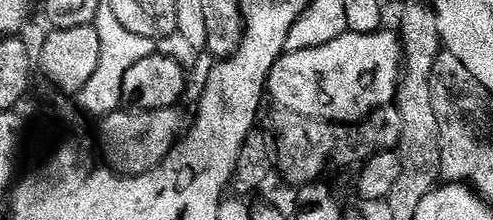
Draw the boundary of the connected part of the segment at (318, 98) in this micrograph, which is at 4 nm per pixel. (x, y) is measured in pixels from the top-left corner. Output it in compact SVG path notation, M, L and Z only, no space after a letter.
M379 30L368 34L347 32L337 37L336 40L329 41L328 44L320 45L319 48L301 49L300 52L294 53L287 51L279 57L276 64L273 65L272 71L269 73L267 95L270 100L273 99L280 107L290 111L288 113L295 117L316 119L331 124L360 124L370 118L375 110L380 110L385 106L389 106L395 101L398 93L398 85L401 82L401 72L403 68L404 55L402 52L402 41L401 37L395 31L392 33L386 32L386 30Z

